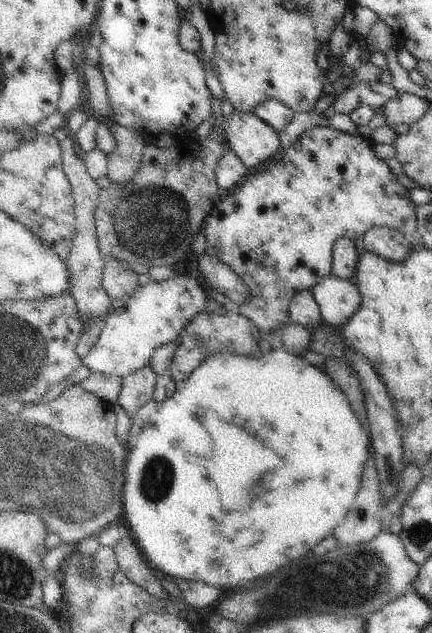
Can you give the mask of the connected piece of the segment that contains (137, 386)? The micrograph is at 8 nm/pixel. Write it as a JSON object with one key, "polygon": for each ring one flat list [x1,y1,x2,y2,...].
{"polygon":[[150,364,125,377,119,404,126,409,130,417,136,417,138,412,155,398,160,376]]}

